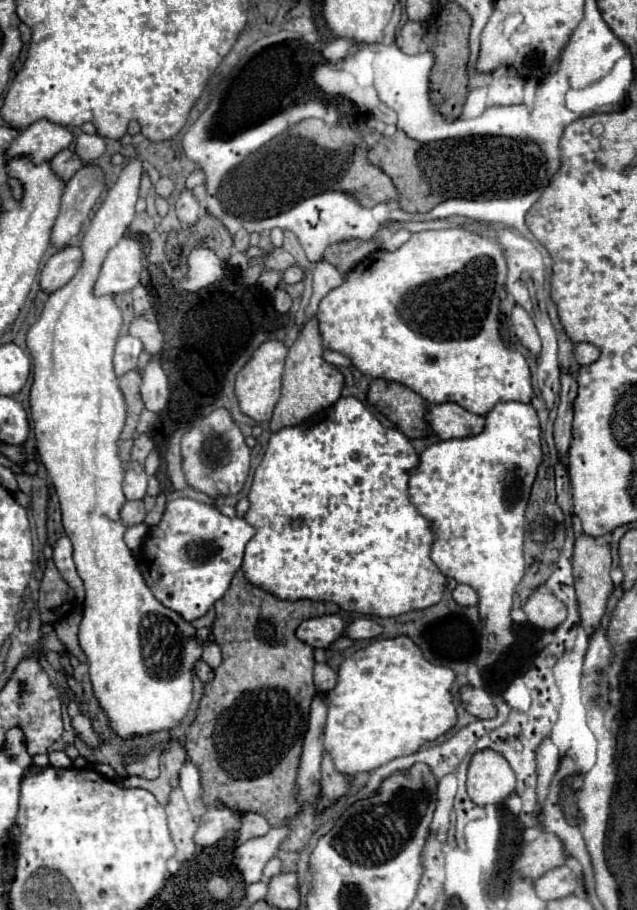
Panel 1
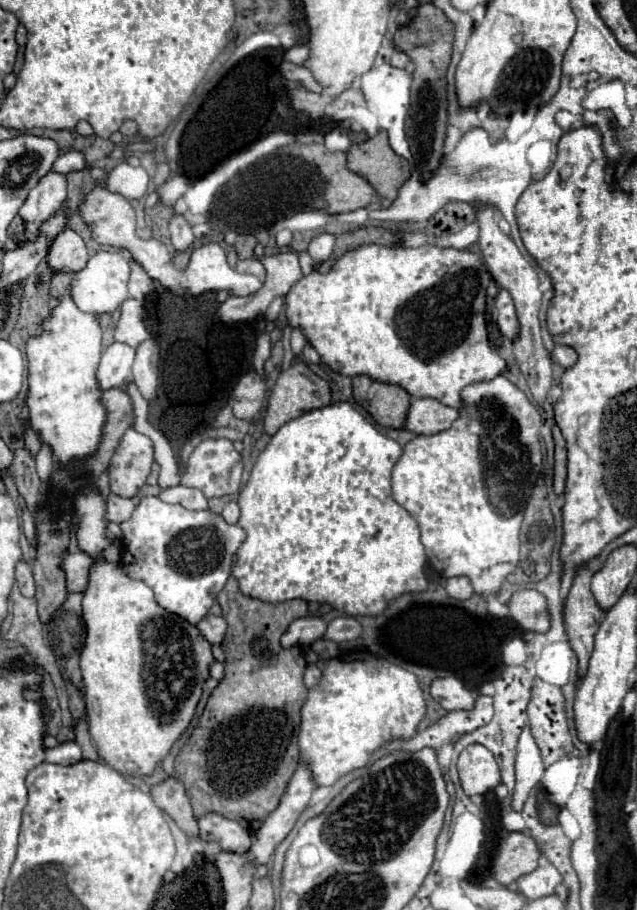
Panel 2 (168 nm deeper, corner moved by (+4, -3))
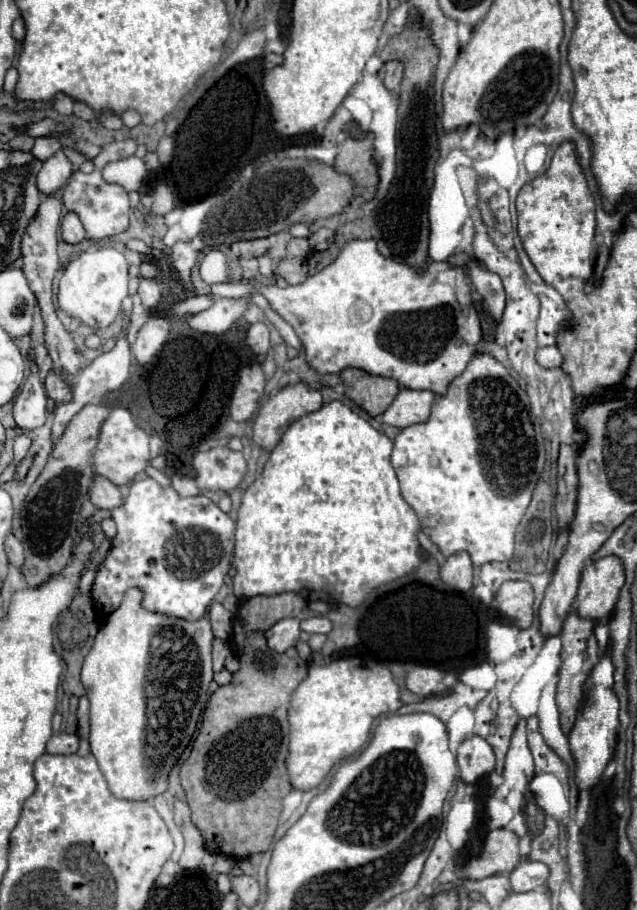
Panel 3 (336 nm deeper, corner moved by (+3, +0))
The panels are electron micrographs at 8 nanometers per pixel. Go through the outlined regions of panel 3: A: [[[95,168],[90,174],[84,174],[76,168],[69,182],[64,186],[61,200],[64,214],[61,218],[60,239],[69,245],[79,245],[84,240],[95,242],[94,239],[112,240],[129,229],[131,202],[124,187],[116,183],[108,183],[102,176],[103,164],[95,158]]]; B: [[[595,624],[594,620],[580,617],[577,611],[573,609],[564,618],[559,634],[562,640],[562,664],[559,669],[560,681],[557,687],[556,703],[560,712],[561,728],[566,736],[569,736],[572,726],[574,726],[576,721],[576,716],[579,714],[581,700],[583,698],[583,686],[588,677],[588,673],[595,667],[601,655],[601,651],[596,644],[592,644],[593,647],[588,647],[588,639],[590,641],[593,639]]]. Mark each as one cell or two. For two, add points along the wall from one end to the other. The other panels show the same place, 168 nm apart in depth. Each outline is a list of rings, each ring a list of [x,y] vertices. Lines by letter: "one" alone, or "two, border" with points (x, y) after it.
A: two, border (64, 211), (71, 211), (76, 215), (88, 238)
B: one

